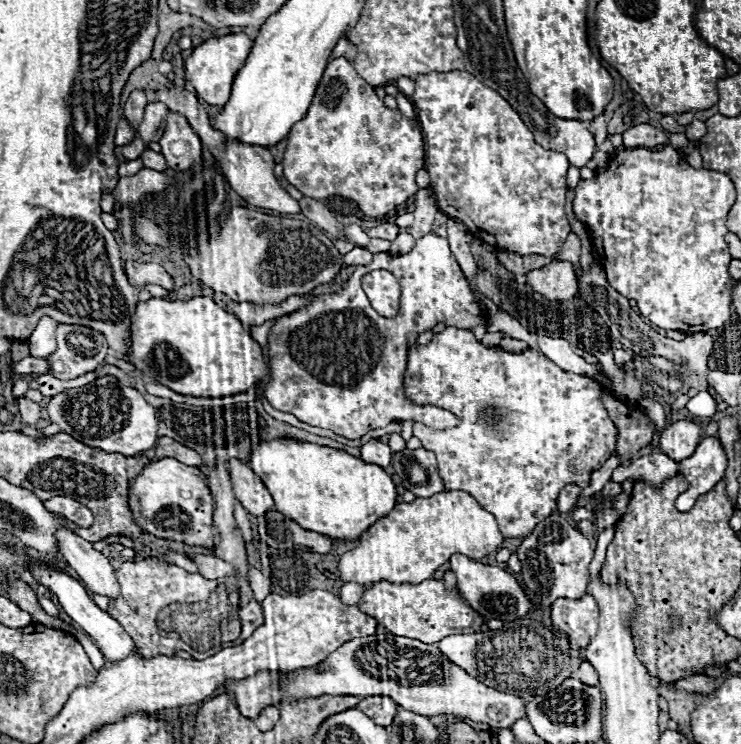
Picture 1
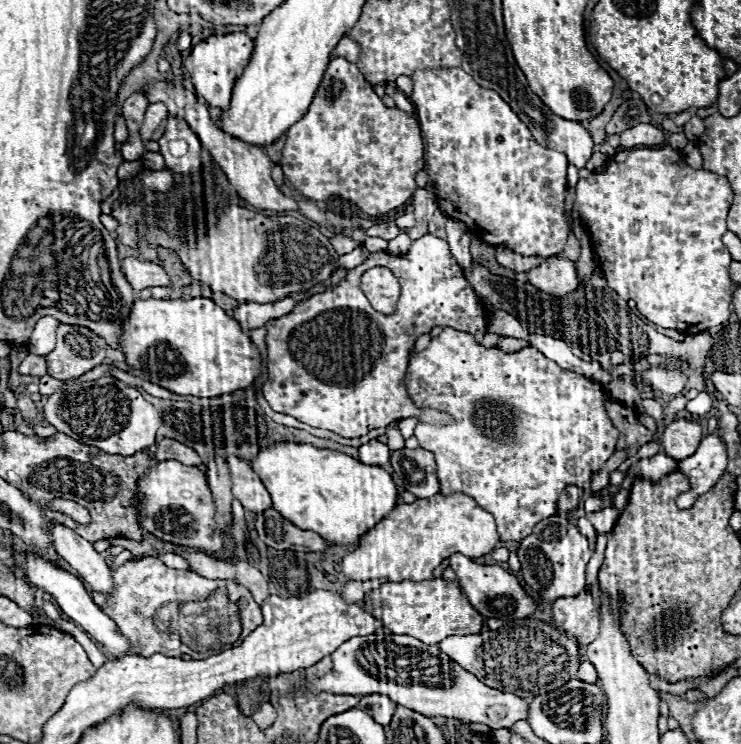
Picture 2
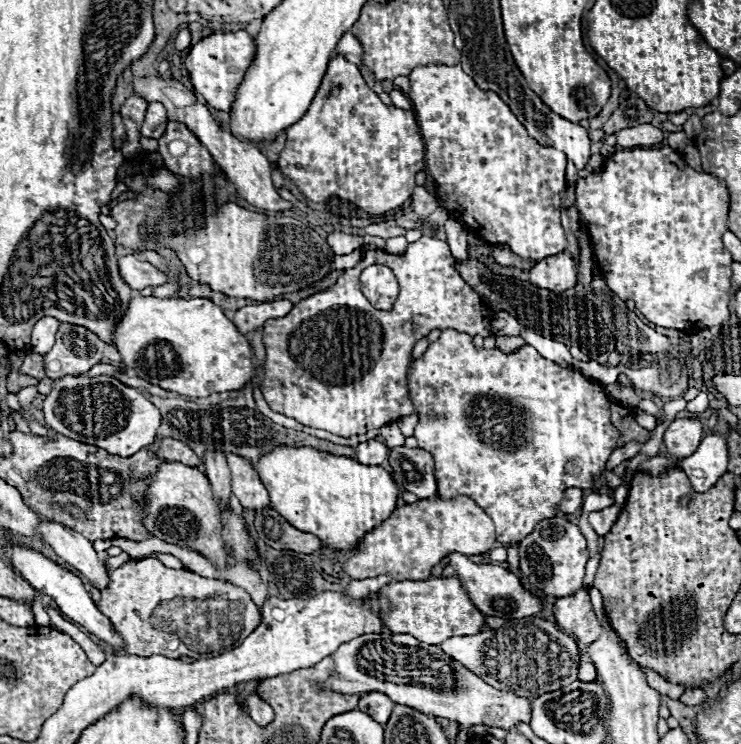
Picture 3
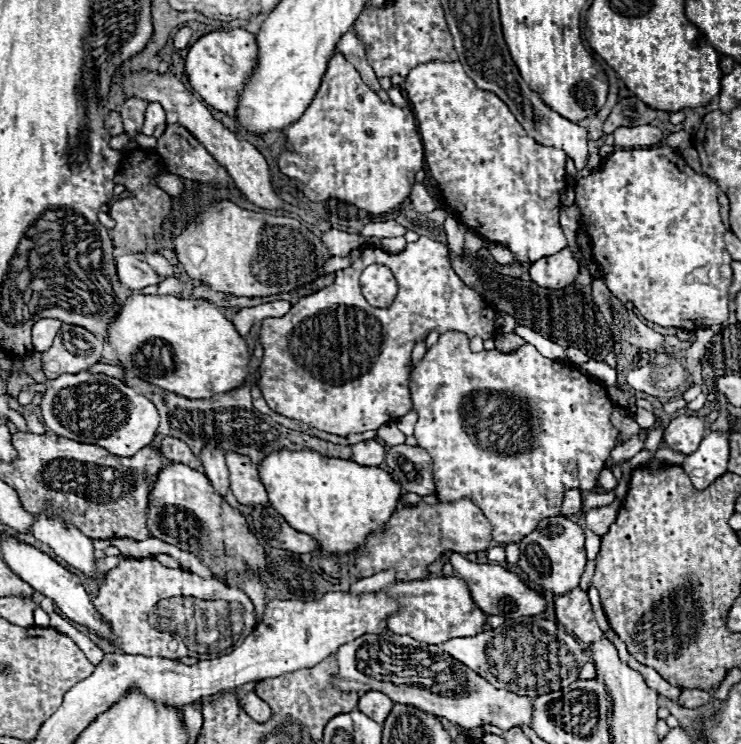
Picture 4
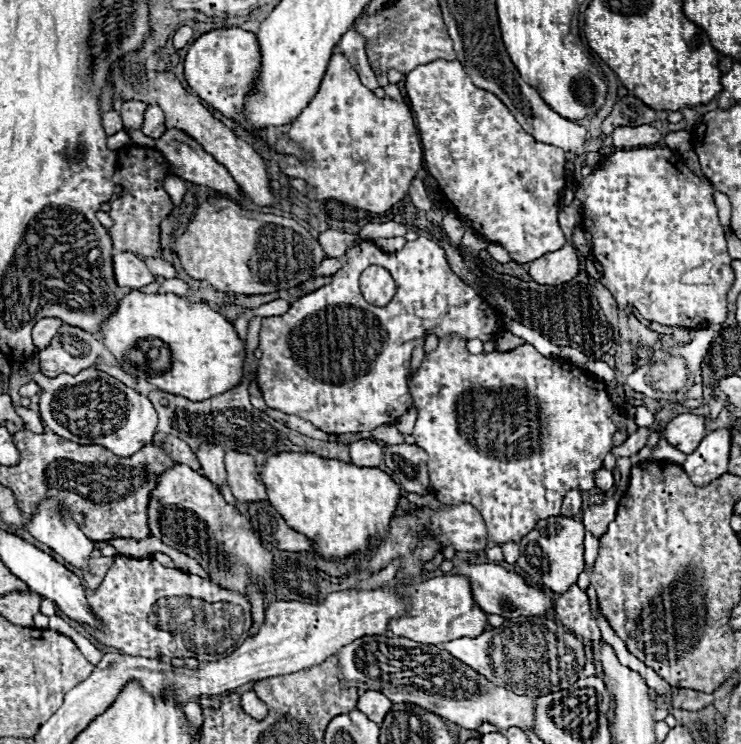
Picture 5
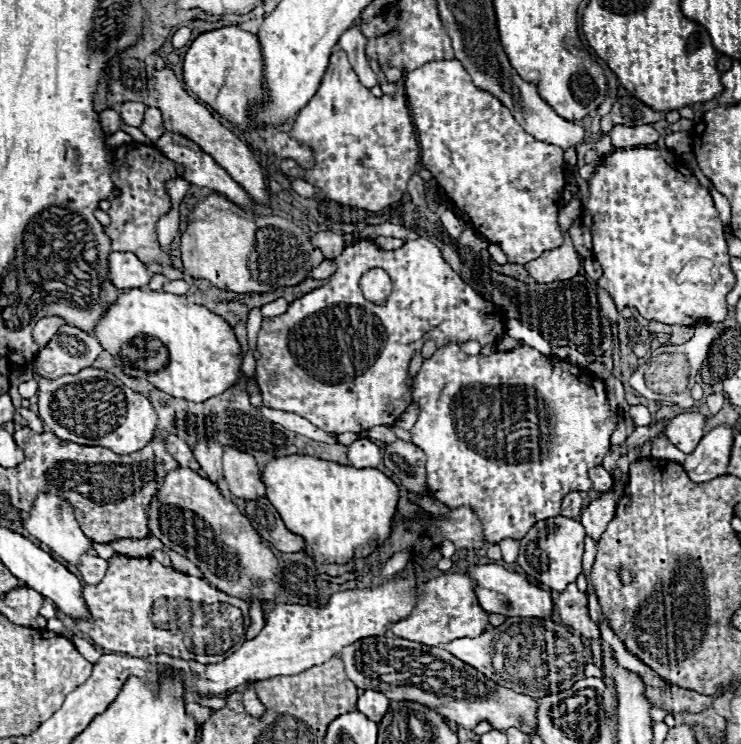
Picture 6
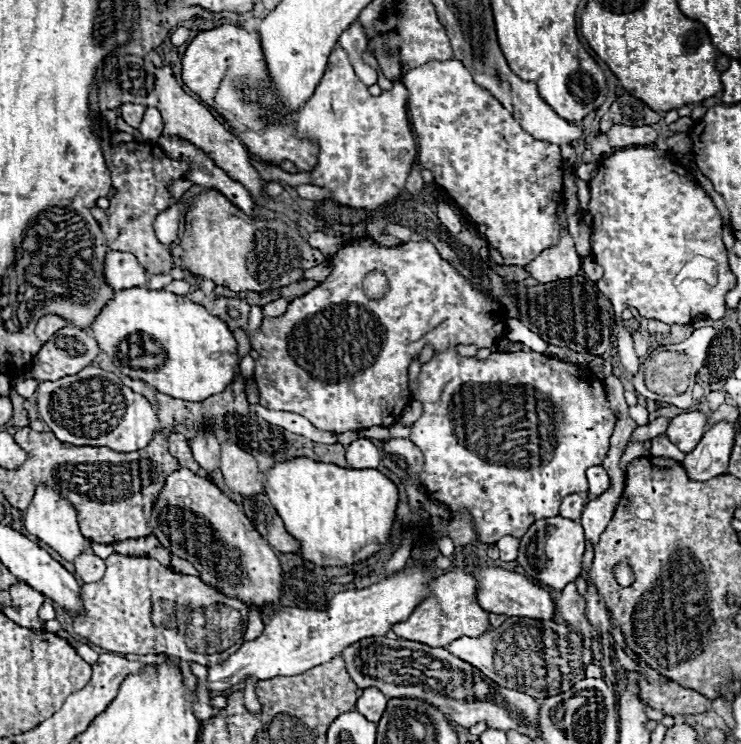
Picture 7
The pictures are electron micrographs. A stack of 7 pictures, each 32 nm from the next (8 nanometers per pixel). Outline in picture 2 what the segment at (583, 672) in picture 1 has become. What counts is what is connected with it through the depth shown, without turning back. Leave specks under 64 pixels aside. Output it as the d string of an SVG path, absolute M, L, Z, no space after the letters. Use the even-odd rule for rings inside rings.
M582 662L580 664L580 670L576 674L578 680L584 680L586 684L596 684L598 682L598 674L596 674L596 669L590 662Z

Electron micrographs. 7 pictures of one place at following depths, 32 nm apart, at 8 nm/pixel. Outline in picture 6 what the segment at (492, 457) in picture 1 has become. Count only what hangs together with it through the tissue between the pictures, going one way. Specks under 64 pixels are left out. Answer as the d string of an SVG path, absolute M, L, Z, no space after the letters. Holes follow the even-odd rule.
M448 342L442 344L428 360L422 362L420 372L416 374L416 378L410 384L412 390L412 398L414 402L420 406L420 414L416 420L416 426L412 428L412 440L418 448L422 448L428 456L426 460L426 480L428 480L428 490L430 494L440 500L442 504L450 506L450 508L458 508L458 506L472 506L474 512L478 514L482 526L484 526L484 540L498 544L504 538L512 538L512 540L520 540L526 536L526 532L538 522L538 520L546 520L552 516L560 514L560 504L562 498L568 492L588 492L592 488L592 480L588 476L588 472L592 468L598 468L604 460L604 456L610 452L610 436L616 430L616 422L614 422L614 412L610 408L606 390L604 390L604 380L600 380L598 376L586 372L584 368L578 368L574 364L562 362L558 358L548 358L542 356L540 352L536 352L530 346L520 346L514 348L510 352L492 352L490 356L470 356L462 352L462 342Z

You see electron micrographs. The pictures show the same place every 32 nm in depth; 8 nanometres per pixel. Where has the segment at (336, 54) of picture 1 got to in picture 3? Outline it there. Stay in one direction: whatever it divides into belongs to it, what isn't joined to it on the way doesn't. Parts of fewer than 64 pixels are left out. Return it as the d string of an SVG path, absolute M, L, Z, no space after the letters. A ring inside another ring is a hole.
M346 32L346 34L340 38L340 42L338 42L336 50L334 50L334 56L336 56L336 54L338 54L338 56L344 56L348 62L360 66L362 46L360 46L360 42L358 42L350 32Z

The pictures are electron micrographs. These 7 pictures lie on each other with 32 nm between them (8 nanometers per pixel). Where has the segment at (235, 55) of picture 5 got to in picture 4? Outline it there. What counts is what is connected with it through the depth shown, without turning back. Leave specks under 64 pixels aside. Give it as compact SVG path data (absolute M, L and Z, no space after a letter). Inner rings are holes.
M242 28L228 30L228 32L218 30L202 36L196 44L190 46L184 66L194 92L198 92L212 108L226 112L228 116L234 116L240 90L248 80L250 72L254 70L256 58L258 58L258 46L256 46L256 38L250 32Z

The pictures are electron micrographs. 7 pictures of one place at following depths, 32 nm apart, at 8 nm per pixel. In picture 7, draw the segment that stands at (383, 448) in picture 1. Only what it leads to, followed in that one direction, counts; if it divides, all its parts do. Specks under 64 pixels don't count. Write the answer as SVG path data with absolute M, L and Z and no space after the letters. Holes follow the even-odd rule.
M360 438L346 448L346 460L352 468L376 468L382 460L380 450L368 438Z

